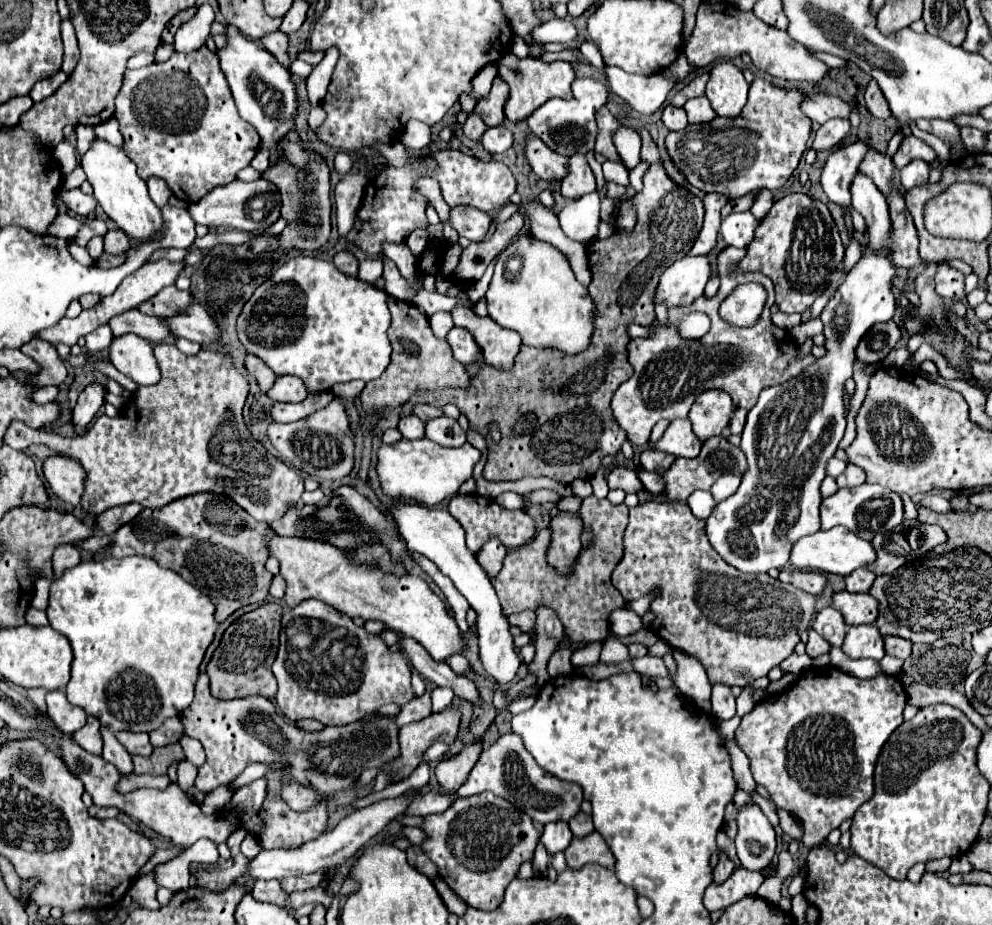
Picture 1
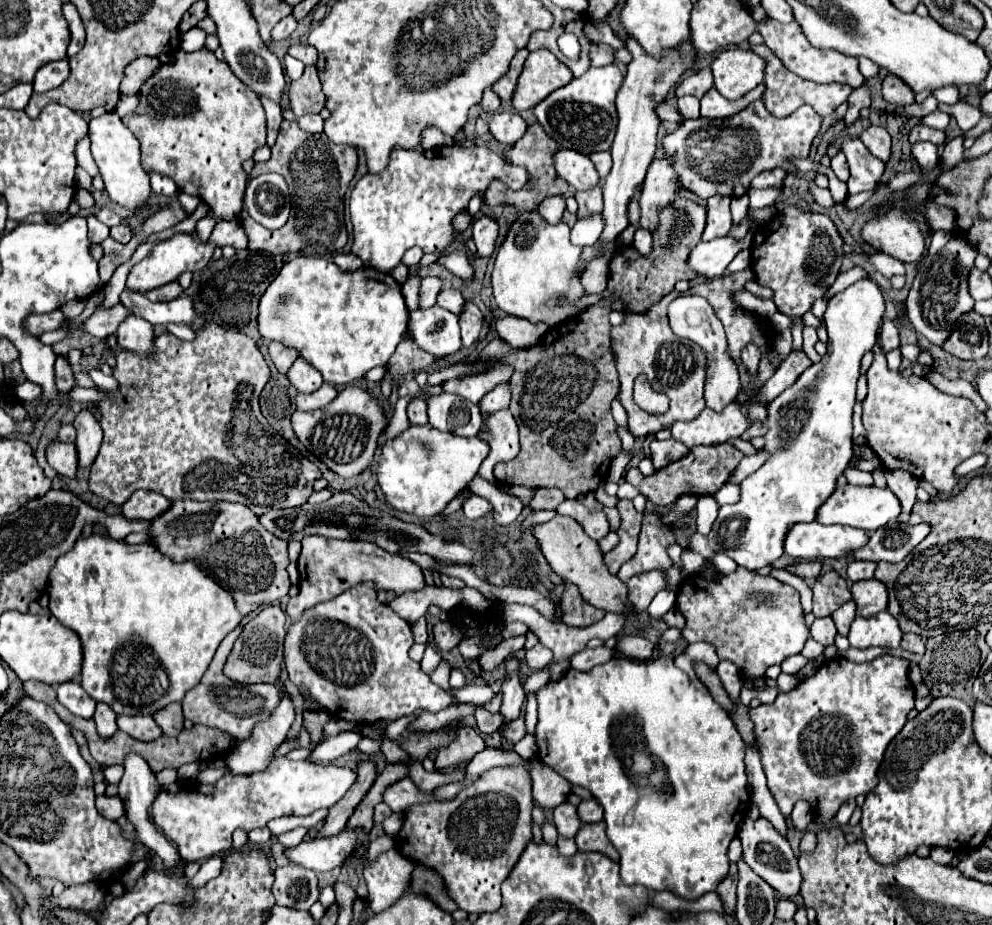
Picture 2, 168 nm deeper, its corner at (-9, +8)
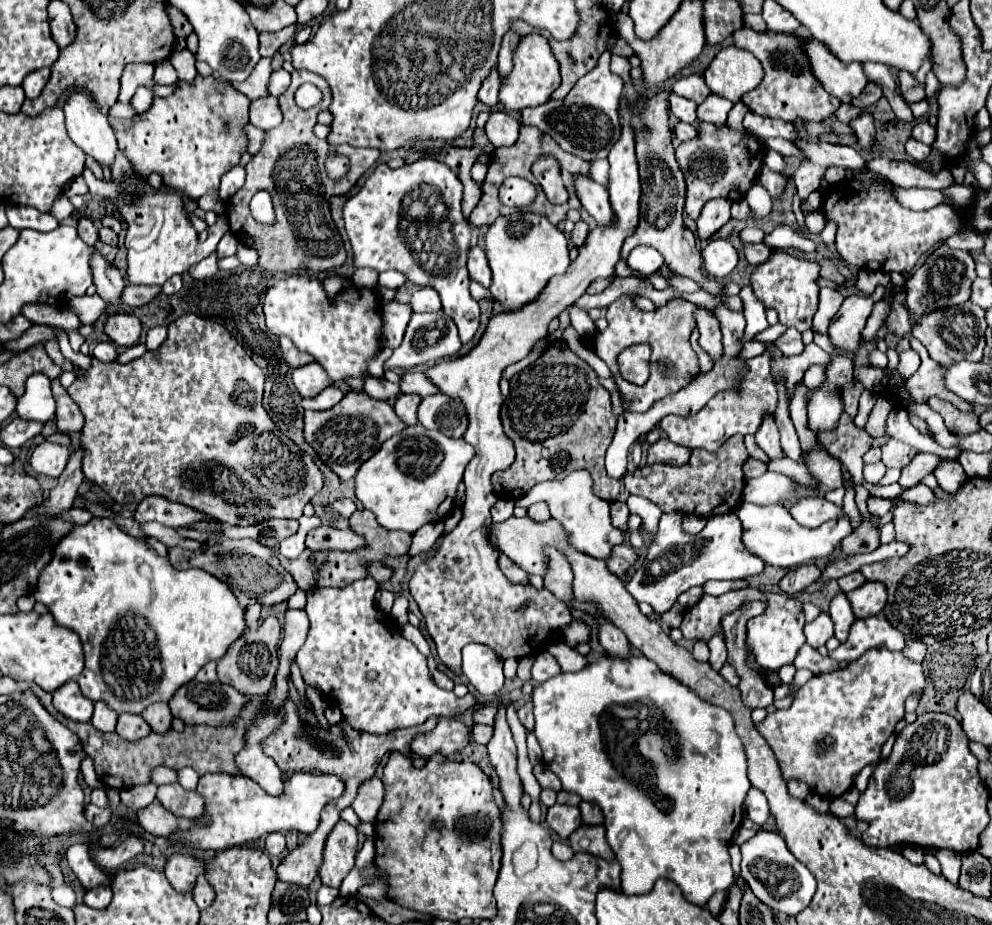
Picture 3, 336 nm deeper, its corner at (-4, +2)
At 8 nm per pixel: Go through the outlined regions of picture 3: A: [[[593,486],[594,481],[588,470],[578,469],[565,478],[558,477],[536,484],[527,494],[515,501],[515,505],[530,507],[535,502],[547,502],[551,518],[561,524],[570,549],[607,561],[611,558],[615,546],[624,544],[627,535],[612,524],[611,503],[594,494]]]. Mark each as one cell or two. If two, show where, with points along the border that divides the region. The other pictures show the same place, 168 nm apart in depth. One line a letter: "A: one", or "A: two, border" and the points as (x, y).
A: one

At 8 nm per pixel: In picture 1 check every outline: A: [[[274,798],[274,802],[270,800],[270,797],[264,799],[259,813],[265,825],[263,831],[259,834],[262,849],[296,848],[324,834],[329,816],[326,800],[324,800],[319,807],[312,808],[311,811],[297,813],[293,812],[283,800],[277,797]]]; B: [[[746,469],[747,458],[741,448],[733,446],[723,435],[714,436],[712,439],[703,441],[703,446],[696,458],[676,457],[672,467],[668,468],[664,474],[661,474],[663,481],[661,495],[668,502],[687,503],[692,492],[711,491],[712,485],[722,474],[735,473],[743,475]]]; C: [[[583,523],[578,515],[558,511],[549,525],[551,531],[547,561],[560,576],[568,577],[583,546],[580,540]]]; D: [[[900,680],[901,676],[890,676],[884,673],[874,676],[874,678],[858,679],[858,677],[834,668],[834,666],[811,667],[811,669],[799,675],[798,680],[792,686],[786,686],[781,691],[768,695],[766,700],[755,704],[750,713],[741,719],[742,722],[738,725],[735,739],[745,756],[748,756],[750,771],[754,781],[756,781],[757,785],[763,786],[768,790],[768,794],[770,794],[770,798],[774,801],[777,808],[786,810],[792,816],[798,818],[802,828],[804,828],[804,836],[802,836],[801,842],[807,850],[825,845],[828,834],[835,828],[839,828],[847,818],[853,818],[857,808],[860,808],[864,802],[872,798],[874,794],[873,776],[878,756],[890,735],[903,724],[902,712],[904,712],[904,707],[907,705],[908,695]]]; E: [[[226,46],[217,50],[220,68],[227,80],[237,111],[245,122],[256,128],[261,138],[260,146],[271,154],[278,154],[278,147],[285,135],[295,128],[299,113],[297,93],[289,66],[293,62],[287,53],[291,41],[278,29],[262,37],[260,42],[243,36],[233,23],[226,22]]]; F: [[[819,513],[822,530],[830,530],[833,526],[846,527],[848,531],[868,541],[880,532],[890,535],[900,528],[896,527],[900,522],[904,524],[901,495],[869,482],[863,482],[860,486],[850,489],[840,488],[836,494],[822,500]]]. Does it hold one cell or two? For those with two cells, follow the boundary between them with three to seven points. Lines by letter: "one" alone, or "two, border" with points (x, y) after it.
A: one
B: one
C: one
D: one
E: two, border (260, 42), (274, 56), (288, 69)
F: one

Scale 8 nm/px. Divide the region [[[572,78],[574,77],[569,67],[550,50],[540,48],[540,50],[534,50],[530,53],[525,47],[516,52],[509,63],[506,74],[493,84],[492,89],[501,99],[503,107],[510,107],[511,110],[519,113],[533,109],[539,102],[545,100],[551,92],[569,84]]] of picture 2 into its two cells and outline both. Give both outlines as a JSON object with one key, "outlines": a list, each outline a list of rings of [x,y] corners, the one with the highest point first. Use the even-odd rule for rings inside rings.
{"outlines":[[[[527,47],[516,52],[516,55],[509,63],[506,74],[499,78],[497,83],[492,86],[495,94],[501,99],[503,107],[511,107],[512,105],[513,93],[515,92],[515,89],[517,89],[519,76],[529,53]]],[[[540,48],[529,53],[513,93],[511,110],[523,112],[533,109],[551,92],[562,88],[574,78],[562,59],[550,50]]]]}

